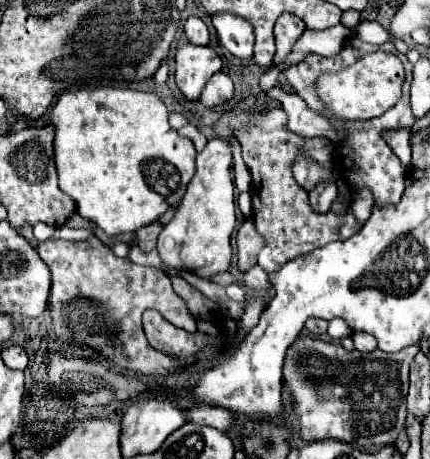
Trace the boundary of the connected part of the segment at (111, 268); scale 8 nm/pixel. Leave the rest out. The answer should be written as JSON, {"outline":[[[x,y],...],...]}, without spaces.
{"outline":[[[89,237],[85,241],[63,241],[63,239],[49,239],[45,243],[37,245],[39,257],[47,263],[51,269],[51,295],[49,295],[49,311],[53,317],[51,323],[51,335],[57,345],[85,345],[101,355],[107,355],[107,359],[115,367],[141,371],[145,375],[167,375],[169,371],[177,371],[179,363],[159,351],[155,351],[143,333],[141,327],[141,315],[145,309],[157,309],[161,311],[167,321],[176,327],[189,333],[197,331],[197,324],[191,313],[187,311],[185,301],[173,291],[171,279],[165,271],[153,269],[153,267],[141,267],[131,263],[127,257],[119,259],[115,257],[109,247],[105,247],[97,237]]]}

